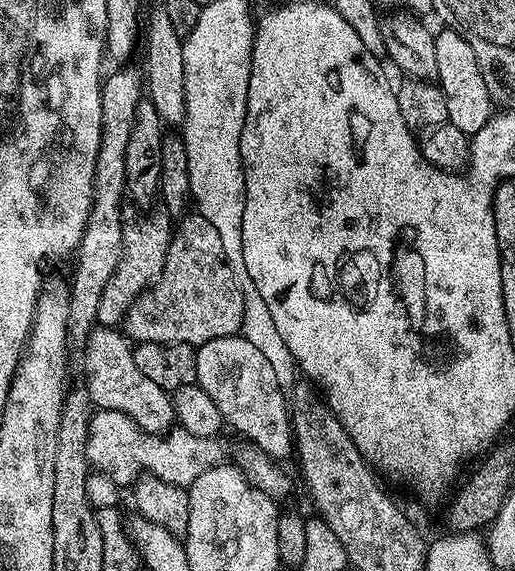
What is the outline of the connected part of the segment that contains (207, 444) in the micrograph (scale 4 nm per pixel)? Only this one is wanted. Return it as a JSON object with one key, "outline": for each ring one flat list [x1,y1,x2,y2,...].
{"outline":[[104,409,95,411,90,417,90,423,86,425,86,458,90,461,91,469,109,472,110,477,119,486,133,485,142,473,160,478,164,482,174,484,177,488,189,489,190,484,196,482,200,474,204,474,204,470,215,468,216,465,223,463,224,456,222,456,220,441,221,439,213,436,200,438,196,434,188,434,188,430,180,426,170,428,165,434,144,432,128,413]]}

